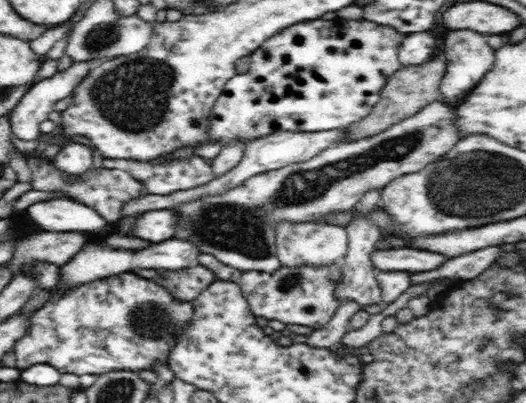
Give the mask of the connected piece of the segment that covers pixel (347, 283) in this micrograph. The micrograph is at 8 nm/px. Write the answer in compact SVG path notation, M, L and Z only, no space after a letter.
M365 216L355 218L352 224L346 227L346 230L349 235L347 253L341 259L342 276L340 277L340 281L337 281L338 286L334 296L339 300L354 299L362 307L371 305L383 306L382 289L376 278L379 270L373 266L373 262L369 258L373 247L375 247L375 243L379 239L382 239L381 232L375 226L375 222L369 220L369 218L365 218Z

